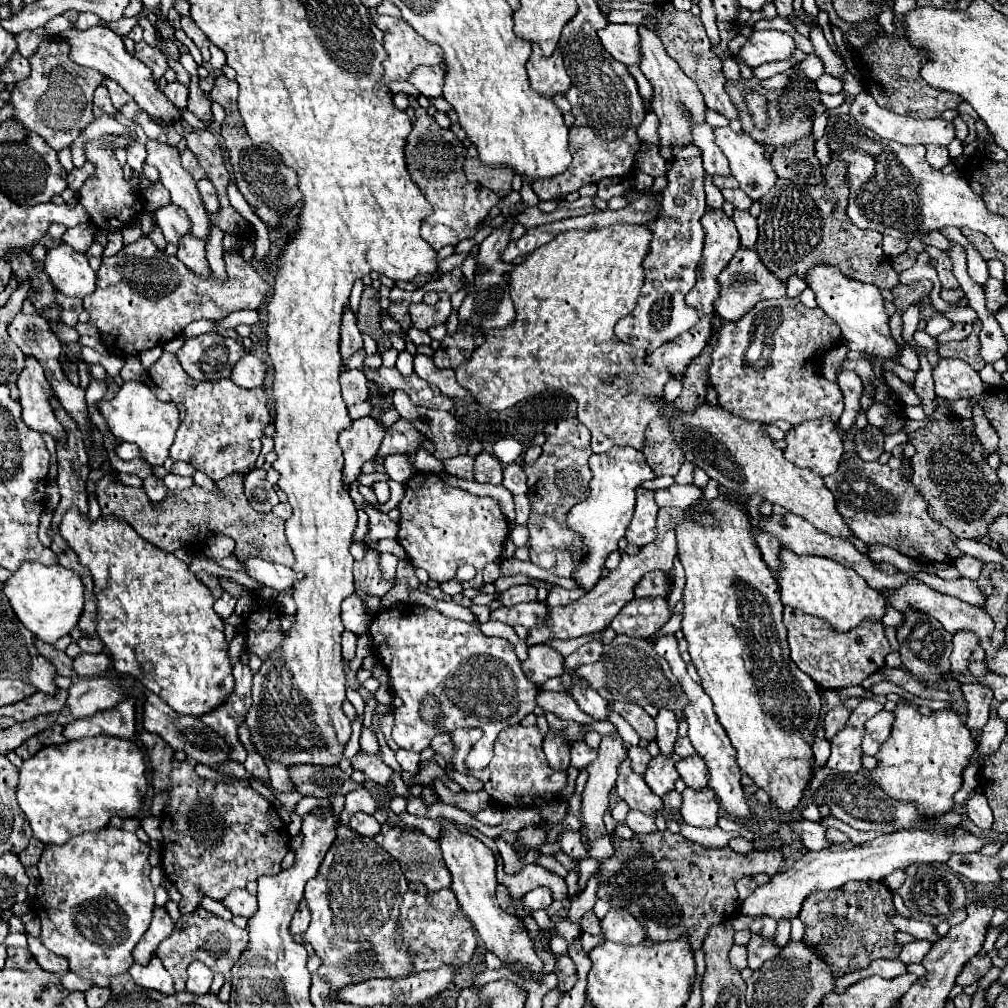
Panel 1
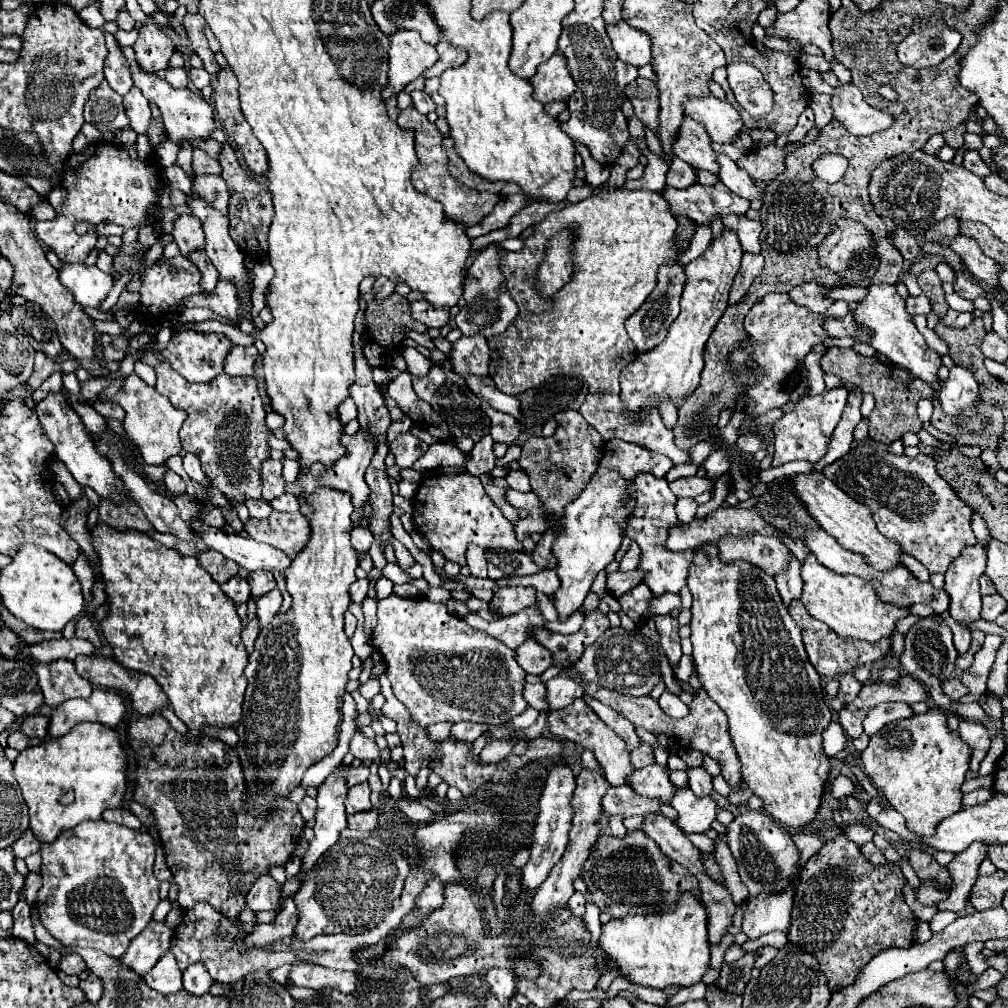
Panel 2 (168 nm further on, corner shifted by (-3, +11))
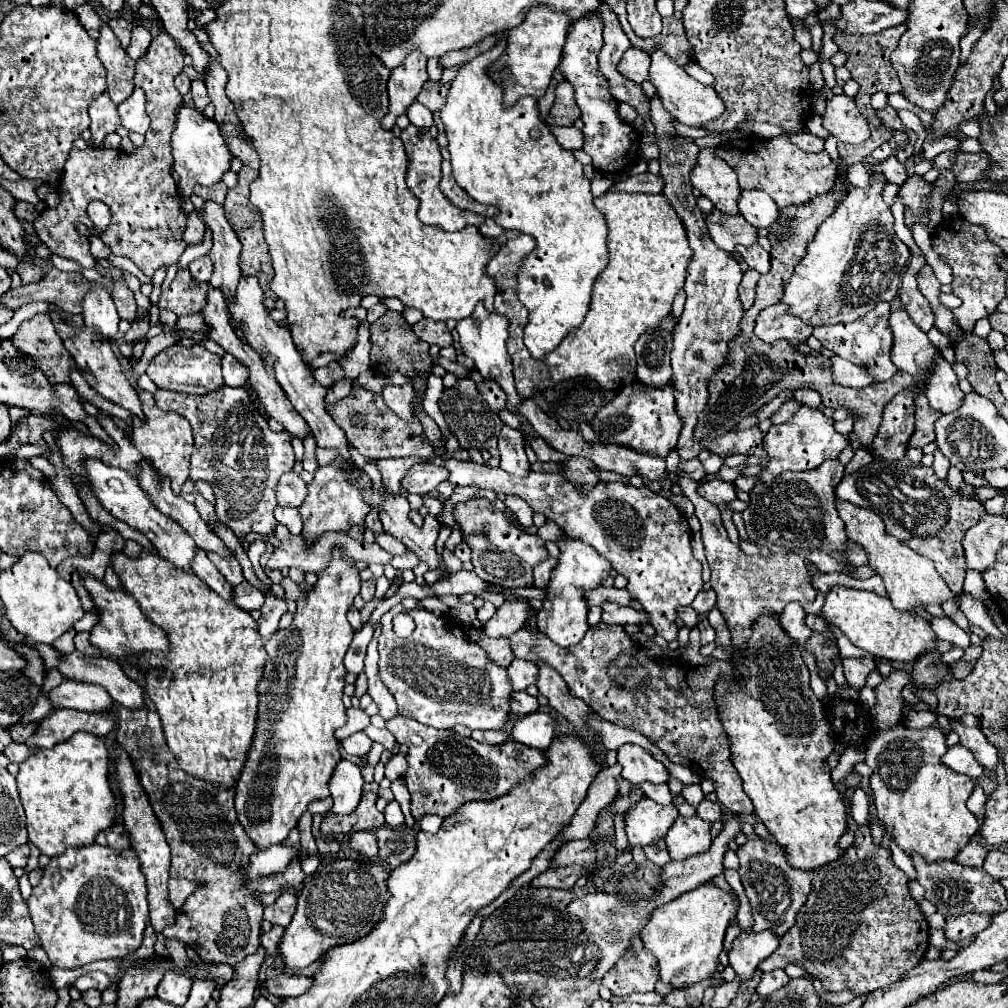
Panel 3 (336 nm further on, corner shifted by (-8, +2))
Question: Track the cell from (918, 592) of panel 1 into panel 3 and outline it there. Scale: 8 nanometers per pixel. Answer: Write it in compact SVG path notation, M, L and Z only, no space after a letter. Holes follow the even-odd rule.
M837 459L825 461L819 469L781 473L771 483L757 483L749 491L749 507L743 511L743 521L749 537L769 553L795 553L805 561L815 563L821 573L835 573L849 563L833 559L835 551L845 549L845 525L837 515L835 487L843 479L845 465Z

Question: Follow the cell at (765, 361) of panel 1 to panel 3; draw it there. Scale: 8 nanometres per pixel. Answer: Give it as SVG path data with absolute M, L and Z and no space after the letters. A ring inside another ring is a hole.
M783 303L763 309L757 315L757 323L755 323L755 335L765 343L775 343L779 339L787 339L793 347L797 347L799 343L807 341L811 331L813 331L813 327L803 323L799 317L789 315L787 305L783 305Z

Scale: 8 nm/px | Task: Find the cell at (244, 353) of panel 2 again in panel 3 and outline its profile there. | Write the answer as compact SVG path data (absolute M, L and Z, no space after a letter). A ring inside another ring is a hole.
M225 353L223 359L221 359L221 369L223 369L225 385L229 385L229 387L245 387L245 383L247 383L247 367L239 365L239 361L235 361L235 357Z

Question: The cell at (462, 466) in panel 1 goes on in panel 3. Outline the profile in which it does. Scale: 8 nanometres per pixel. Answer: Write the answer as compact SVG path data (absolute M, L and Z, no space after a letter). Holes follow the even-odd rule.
M415 463L407 475L401 479L401 487L407 493L417 493L417 495L427 495L439 485L441 481L447 479L447 469L437 467L437 465L427 465L427 463Z

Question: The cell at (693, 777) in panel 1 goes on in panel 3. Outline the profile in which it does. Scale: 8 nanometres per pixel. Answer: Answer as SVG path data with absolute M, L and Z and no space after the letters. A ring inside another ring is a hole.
M703 799L703 801L699 803L699 807L697 807L697 815L699 815L699 817L703 817L703 821L717 823L717 821L721 821L723 811L721 811L721 807L719 807L717 803Z

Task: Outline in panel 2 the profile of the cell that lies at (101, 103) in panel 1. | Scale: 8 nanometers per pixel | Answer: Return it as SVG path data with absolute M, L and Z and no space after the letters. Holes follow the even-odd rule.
M106 80L90 94L90 100L84 106L84 120L98 130L118 130L128 126L122 96L114 92Z

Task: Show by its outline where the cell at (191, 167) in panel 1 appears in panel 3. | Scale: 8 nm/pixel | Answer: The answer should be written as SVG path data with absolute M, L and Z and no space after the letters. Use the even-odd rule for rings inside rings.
M219 181L217 185L211 185L211 187L199 187L199 185L195 185L193 191L195 191L195 195L199 195L199 197L203 197L203 199L209 199L209 201L215 201L215 203L223 205L227 187L225 187L223 181Z

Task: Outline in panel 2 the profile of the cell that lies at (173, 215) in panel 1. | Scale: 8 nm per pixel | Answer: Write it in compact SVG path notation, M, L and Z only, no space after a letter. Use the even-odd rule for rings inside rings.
M180 214L174 220L172 236L174 236L174 242L178 244L178 248L184 256L188 256L196 248L204 248L202 224L194 214Z

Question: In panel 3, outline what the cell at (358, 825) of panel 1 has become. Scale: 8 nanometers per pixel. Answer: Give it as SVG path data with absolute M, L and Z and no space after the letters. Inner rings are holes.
M359 831L359 833L351 833L349 835L351 841L351 849L361 853L365 859L375 859L377 857L377 841L375 841L375 833L373 831Z

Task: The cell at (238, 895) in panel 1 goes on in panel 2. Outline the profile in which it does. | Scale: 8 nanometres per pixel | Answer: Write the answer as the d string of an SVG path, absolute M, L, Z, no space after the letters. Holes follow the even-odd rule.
M260 876L246 894L246 906L250 910L276 910L280 884L270 876Z

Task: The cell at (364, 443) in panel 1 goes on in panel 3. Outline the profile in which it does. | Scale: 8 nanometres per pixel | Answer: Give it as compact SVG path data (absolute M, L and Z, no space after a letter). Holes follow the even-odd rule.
M335 459L333 463L323 465L315 471L315 479L307 487L309 495L305 497L303 505L299 507L299 513L303 519L303 539L307 545L313 545L315 539L319 539L325 531L345 531L355 525L363 527L365 515L371 511L371 507L363 501L361 489L369 489L371 479L363 473L357 485L349 485L345 475L347 475L347 463L343 459Z

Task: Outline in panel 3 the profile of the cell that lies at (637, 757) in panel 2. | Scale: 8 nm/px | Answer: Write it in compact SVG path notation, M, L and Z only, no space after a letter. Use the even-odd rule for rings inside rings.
M641 783L639 785L643 791L645 791L645 795L647 797L651 797L651 799L655 799L655 803L661 803L661 805L669 805L671 801L673 801L673 797L671 797L671 793L669 793L669 787L667 785L651 785L651 783Z

